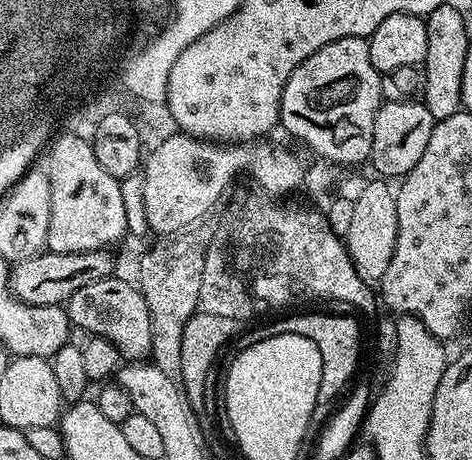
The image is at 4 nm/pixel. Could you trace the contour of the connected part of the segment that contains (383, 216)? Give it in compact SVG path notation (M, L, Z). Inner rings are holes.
M374 181L378 182L368 183L354 198L352 220L348 224L348 236L344 241L356 272L360 272L360 280L378 284L396 248L396 200L389 181Z

